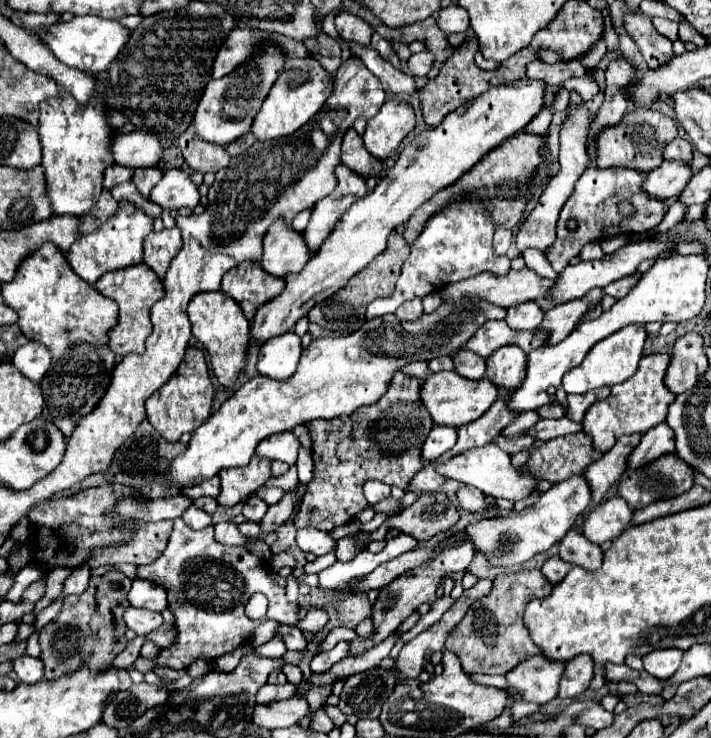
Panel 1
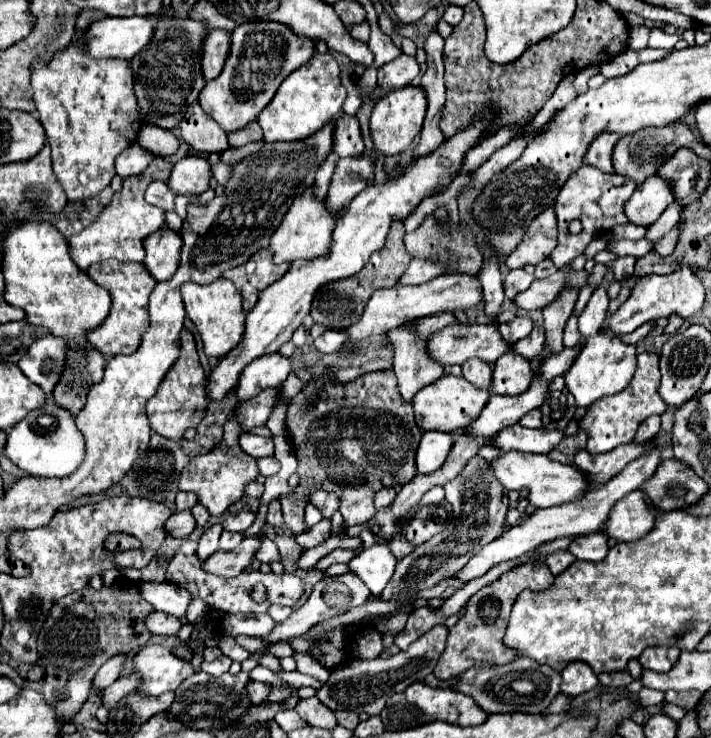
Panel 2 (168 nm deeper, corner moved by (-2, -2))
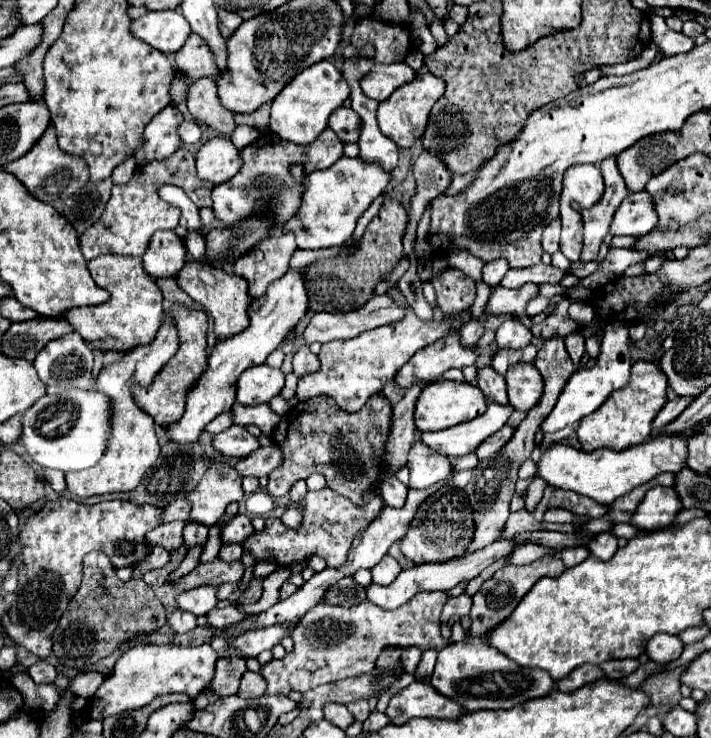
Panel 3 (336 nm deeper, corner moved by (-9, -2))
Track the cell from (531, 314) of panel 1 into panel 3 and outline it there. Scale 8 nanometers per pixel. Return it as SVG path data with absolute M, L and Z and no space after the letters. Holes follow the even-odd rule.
M507 319L495 333L495 343L499 349L521 349L531 343L531 331L519 321Z

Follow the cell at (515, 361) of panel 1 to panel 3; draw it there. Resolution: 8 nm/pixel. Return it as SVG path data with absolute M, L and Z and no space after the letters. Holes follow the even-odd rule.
M529 363L513 365L507 371L505 381L509 391L509 403L517 411L527 413L539 403L543 395L543 379L535 365L529 365Z

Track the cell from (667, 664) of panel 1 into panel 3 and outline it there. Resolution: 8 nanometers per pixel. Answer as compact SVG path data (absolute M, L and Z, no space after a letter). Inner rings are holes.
M659 633L649 639L645 651L647 651L649 659L653 659L657 663L669 663L669 661L679 659L679 655L683 653L683 643L675 635Z

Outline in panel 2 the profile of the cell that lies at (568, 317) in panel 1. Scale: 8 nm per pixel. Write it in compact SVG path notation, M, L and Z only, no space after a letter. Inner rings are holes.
M534 329L528 337L514 343L514 351L520 353L522 357L526 357L526 359L532 359L532 357L540 355L544 351L544 347L546 347L544 329Z

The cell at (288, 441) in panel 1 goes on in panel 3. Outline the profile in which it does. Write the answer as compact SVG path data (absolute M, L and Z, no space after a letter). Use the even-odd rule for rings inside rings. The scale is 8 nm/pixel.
M233 425L233 427L213 435L213 447L227 457L241 459L241 457L247 457L249 453L257 451L259 443L257 443L257 437L247 433L243 427Z

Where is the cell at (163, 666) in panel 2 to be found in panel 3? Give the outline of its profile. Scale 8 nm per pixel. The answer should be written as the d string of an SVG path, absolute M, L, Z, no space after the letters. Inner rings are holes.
M139 645L125 651L117 661L113 671L105 677L101 687L95 691L95 705L101 709L99 721L123 711L139 709L149 705L155 697L167 693L185 693L195 699L213 679L215 663L219 655L211 645L183 647L183 645ZM193 649L199 649L193 651Z

